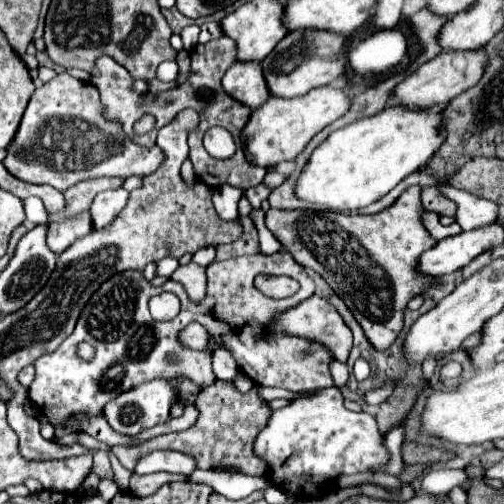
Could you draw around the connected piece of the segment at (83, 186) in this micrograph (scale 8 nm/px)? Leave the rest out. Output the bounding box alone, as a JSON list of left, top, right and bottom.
[49,177,125,221]

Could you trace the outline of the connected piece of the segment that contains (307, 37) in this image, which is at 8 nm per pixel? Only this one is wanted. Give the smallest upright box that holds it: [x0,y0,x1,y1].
[261,31,347,97]

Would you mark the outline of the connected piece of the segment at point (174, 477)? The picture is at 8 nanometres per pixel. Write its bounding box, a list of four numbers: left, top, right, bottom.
[129,472,189,497]

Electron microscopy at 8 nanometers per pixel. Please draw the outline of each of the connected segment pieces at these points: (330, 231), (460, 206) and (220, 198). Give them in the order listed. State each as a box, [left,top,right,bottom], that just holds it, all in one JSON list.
[[265,187,441,351],[437,185,499,229],[212,185,243,221]]

